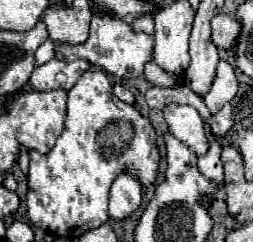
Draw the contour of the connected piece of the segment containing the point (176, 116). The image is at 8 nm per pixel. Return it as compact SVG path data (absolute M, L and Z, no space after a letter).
M168 104L162 108L162 114L168 124L168 130L180 142L184 142L198 156L206 154L208 140L206 140L206 132L204 132L204 120L192 106Z

